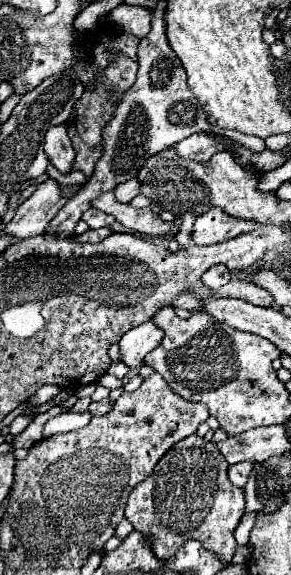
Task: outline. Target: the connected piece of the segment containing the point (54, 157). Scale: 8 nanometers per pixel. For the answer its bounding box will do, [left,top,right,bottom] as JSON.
[45,126,75,174]

